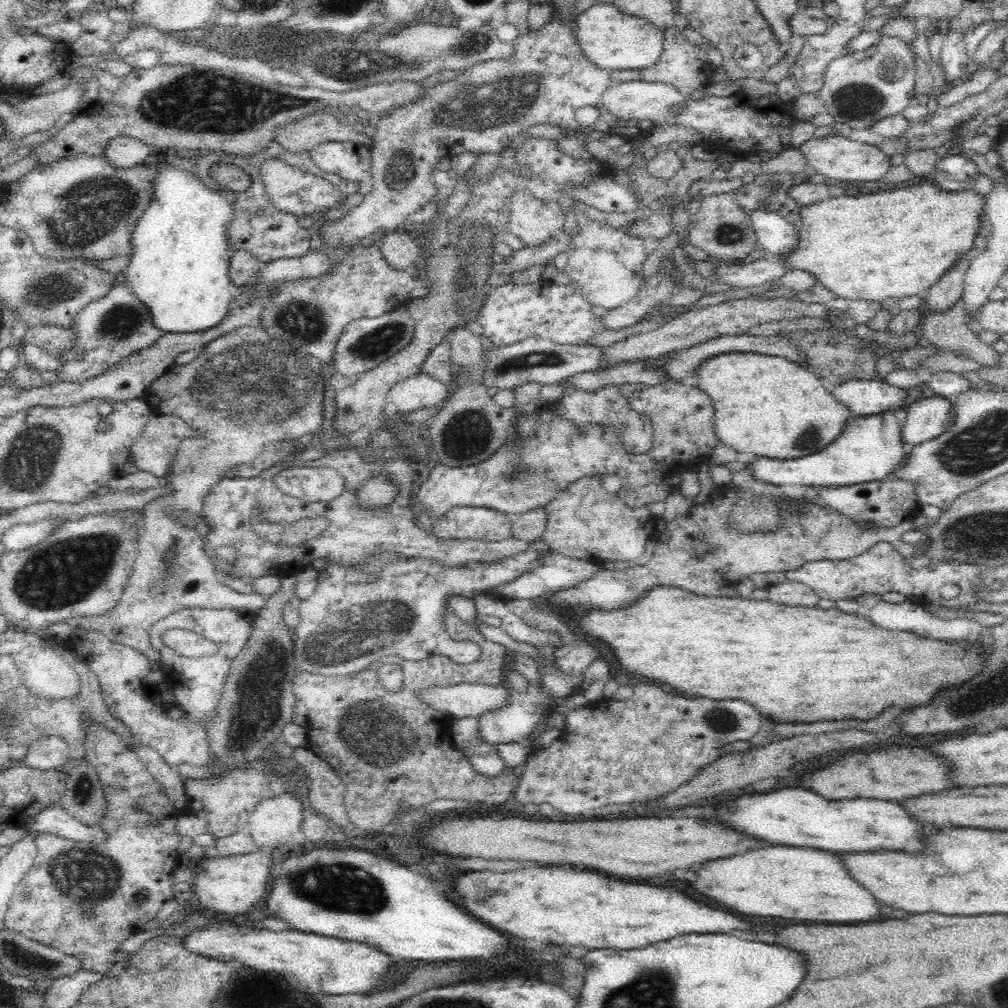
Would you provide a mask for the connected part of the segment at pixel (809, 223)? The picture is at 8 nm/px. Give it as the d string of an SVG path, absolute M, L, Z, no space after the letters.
M907 183L899 187L889 187L874 193L861 196L846 196L844 194L822 202L804 205L799 212L801 223L796 227L798 230L798 248L791 253L780 255L780 260L787 264L791 270L806 270L814 274L817 282L831 290L840 298L849 298L850 300L878 300L887 302L891 298L904 298L904 296L924 295L927 288L938 282L938 279L956 262L963 254L974 254L974 242L979 236L980 216L983 216L983 206L986 197L974 192L965 191L946 191L936 184L921 183L920 185Z

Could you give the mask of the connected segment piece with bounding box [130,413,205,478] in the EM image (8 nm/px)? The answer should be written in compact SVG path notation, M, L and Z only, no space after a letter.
M154 413L143 428L138 440L130 447L131 460L136 468L154 476L166 476L178 443L188 437L205 435L194 430L180 417Z

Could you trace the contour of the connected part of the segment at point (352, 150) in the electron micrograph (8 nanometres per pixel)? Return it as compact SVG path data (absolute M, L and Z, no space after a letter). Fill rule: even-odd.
M328 142L311 148L312 161L322 171L356 182L362 194L373 188L371 146L352 142Z

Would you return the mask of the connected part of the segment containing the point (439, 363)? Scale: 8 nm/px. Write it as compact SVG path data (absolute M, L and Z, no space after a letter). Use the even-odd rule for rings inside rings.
M444 340L436 344L422 361L422 372L451 388L455 384L455 369L451 364L451 346Z

